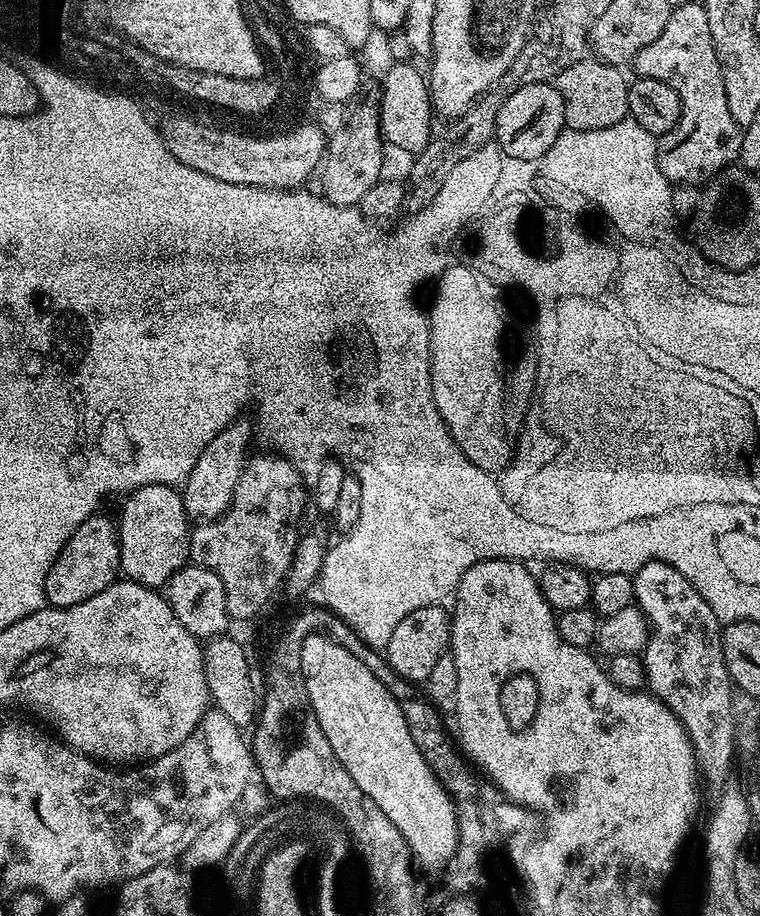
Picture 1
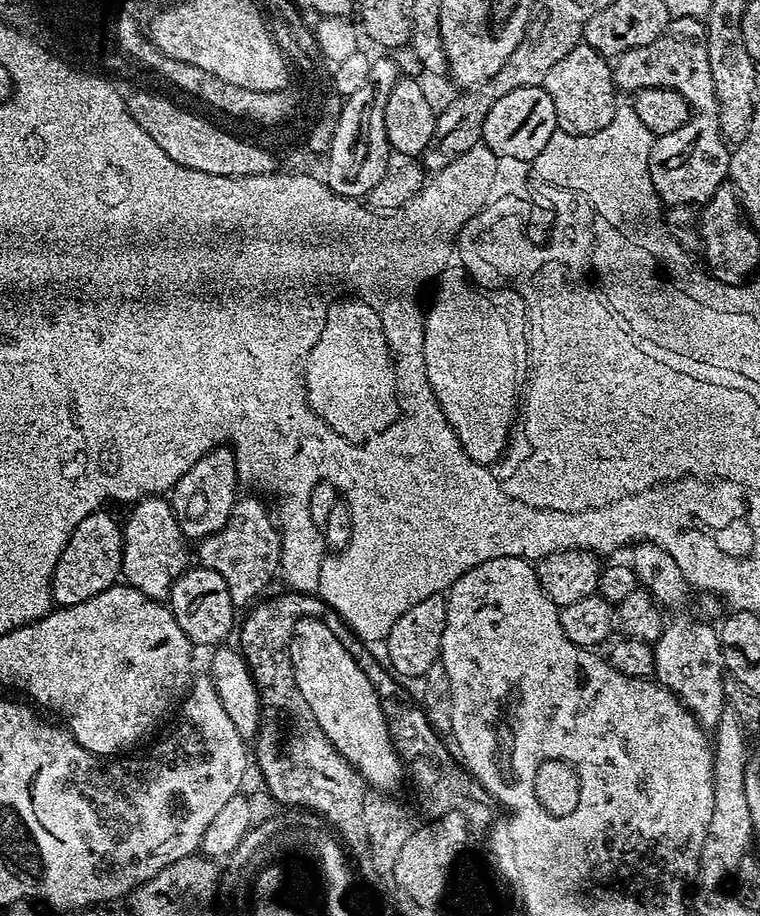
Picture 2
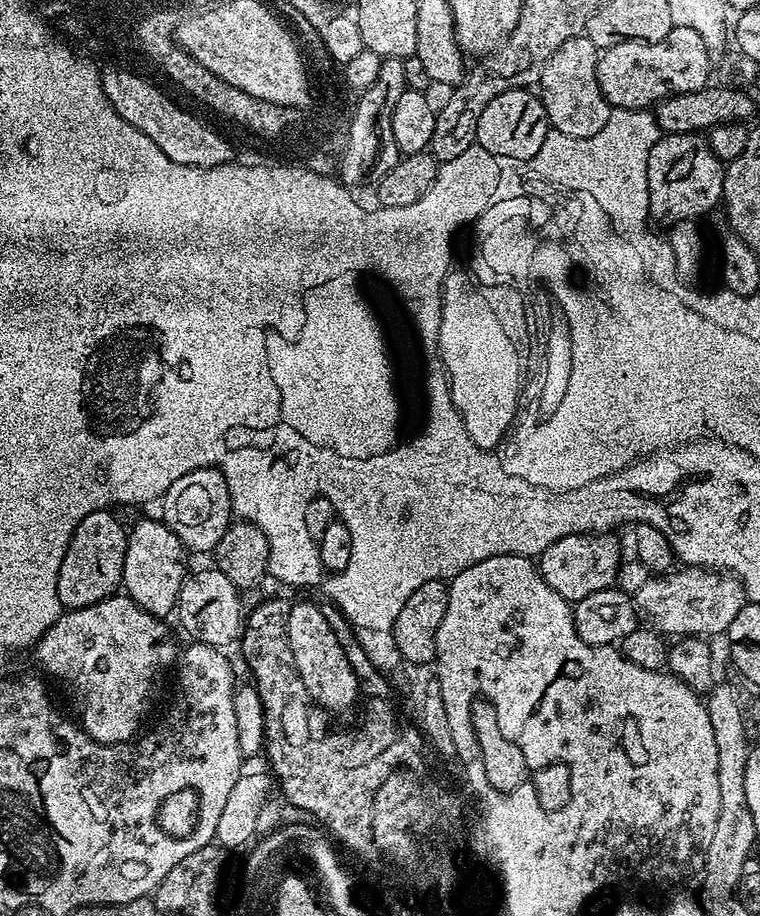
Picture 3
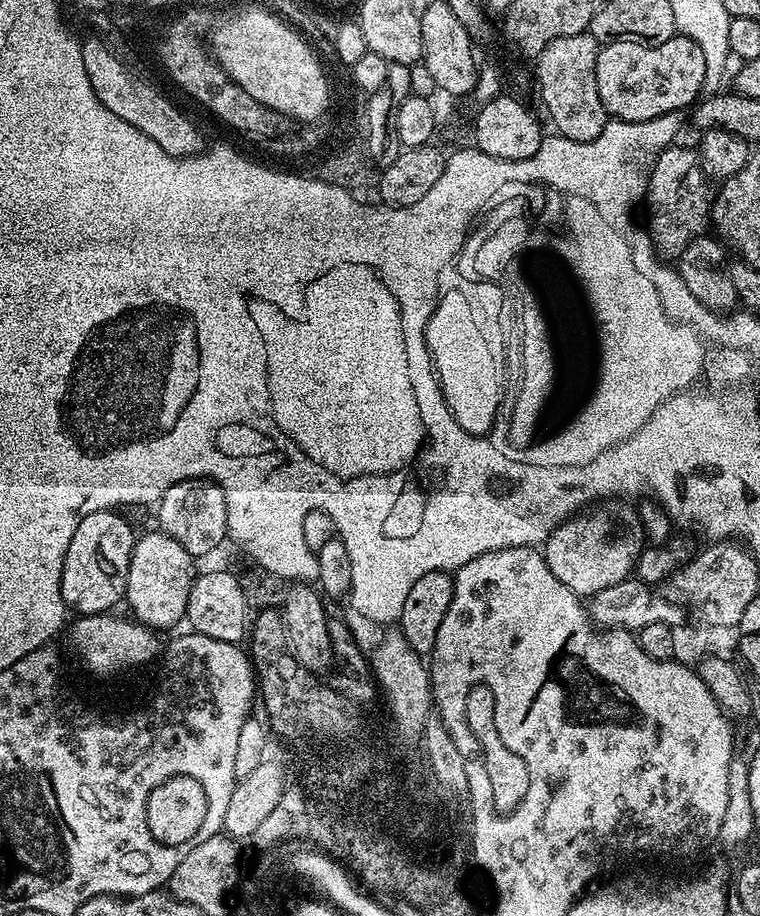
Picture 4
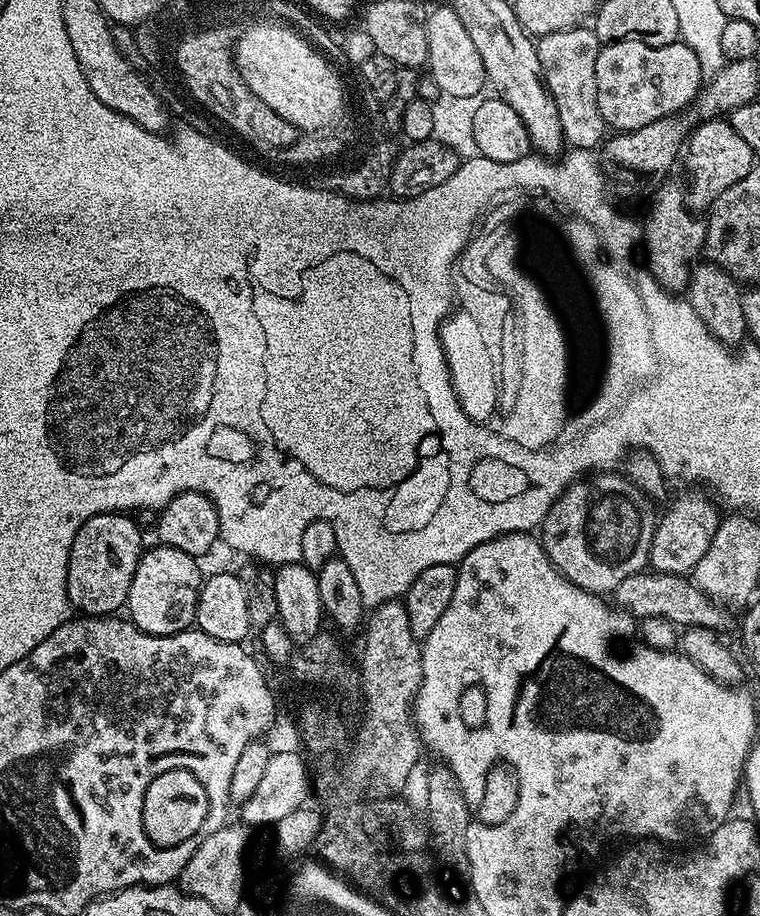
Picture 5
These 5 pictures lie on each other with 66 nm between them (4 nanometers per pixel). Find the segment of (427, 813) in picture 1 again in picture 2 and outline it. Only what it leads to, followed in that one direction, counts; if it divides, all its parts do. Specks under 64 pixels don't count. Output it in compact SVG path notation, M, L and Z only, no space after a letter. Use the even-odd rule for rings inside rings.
M307 616L297 622L288 649L294 666L294 682L298 682L306 706L310 706L318 726L322 726L322 734L330 738L338 754L360 773L369 789L381 788L381 793L391 793L391 788L398 787L406 775L406 768L392 743L382 696L372 685L373 677L364 672L354 656L334 638L326 622L318 618Z

